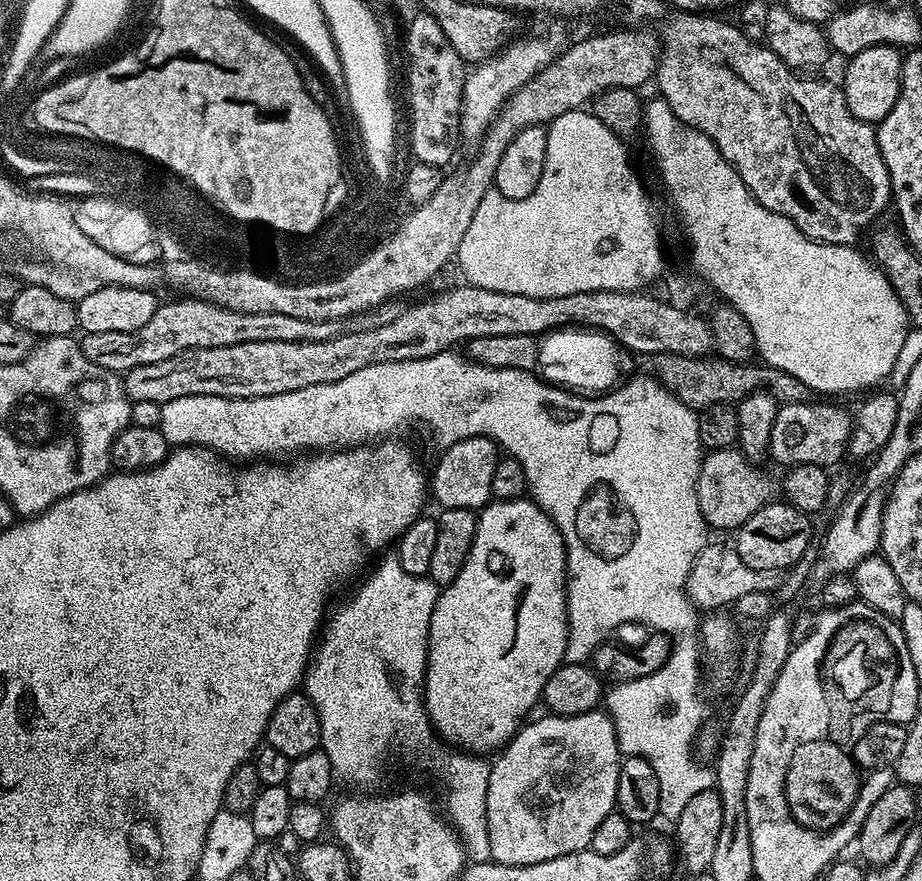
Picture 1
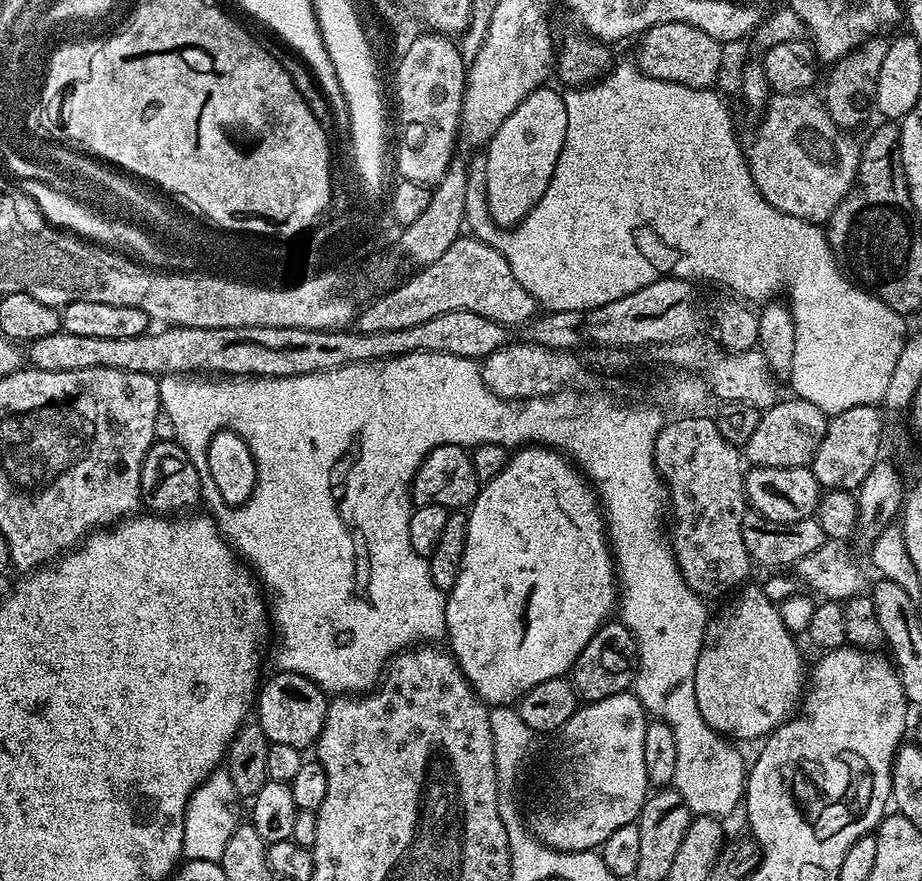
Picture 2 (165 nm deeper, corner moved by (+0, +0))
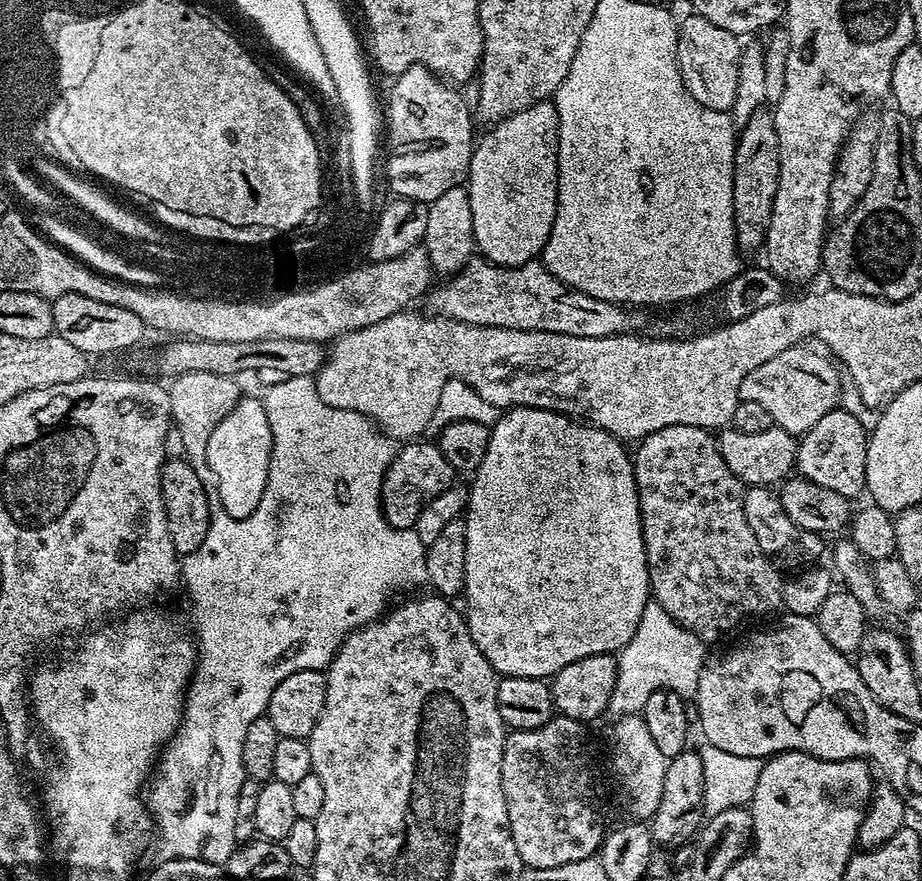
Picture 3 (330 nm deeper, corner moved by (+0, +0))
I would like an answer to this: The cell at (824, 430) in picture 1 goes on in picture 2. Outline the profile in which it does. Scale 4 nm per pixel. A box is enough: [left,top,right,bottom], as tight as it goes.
[742,399,829,468]

